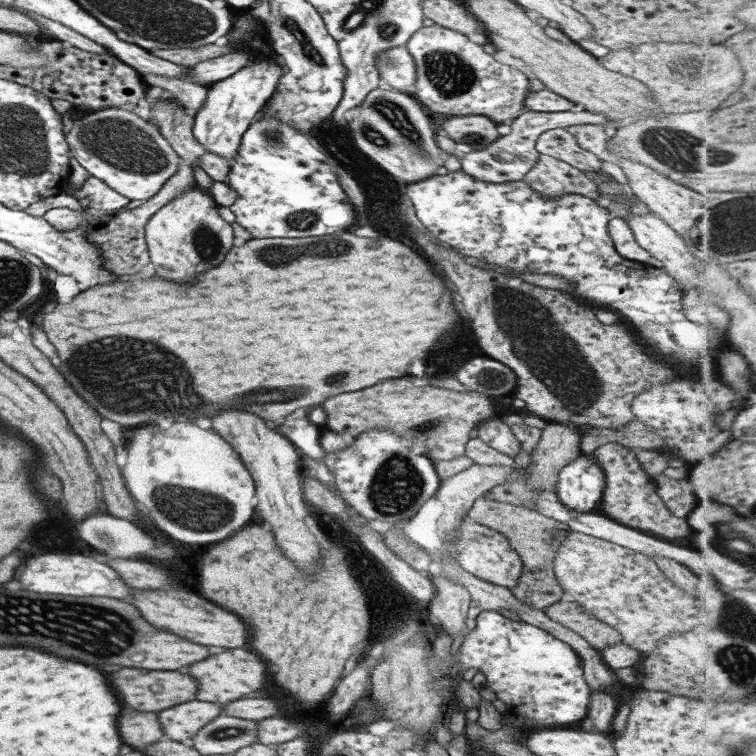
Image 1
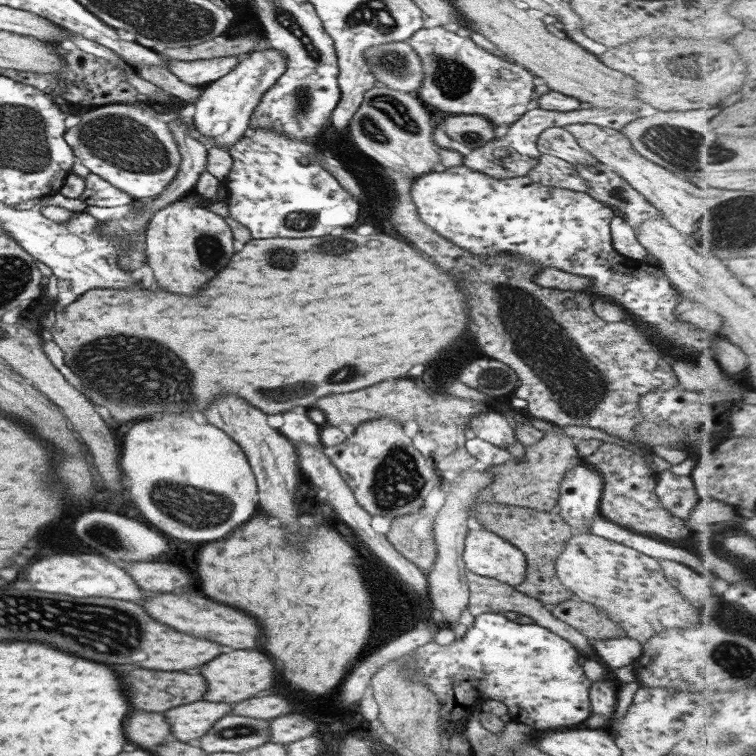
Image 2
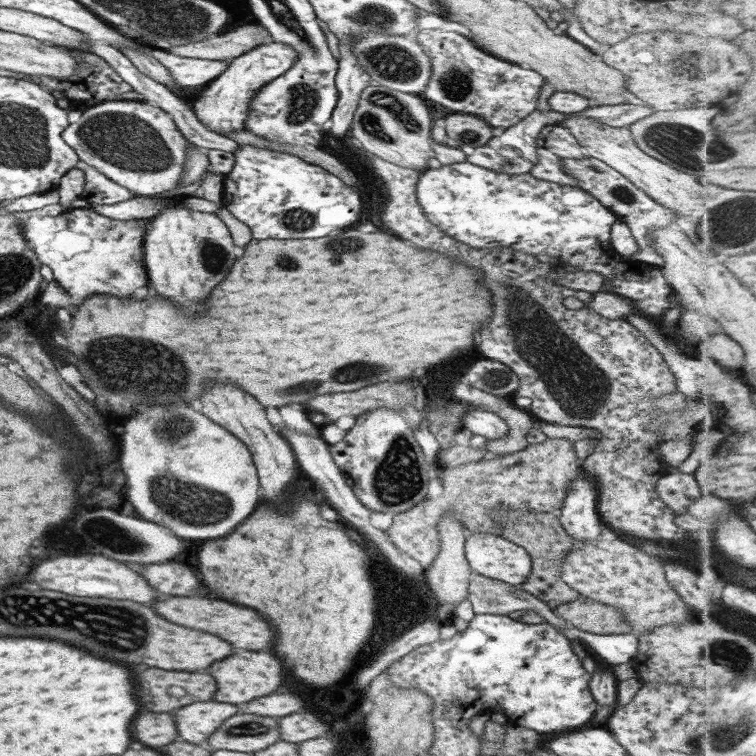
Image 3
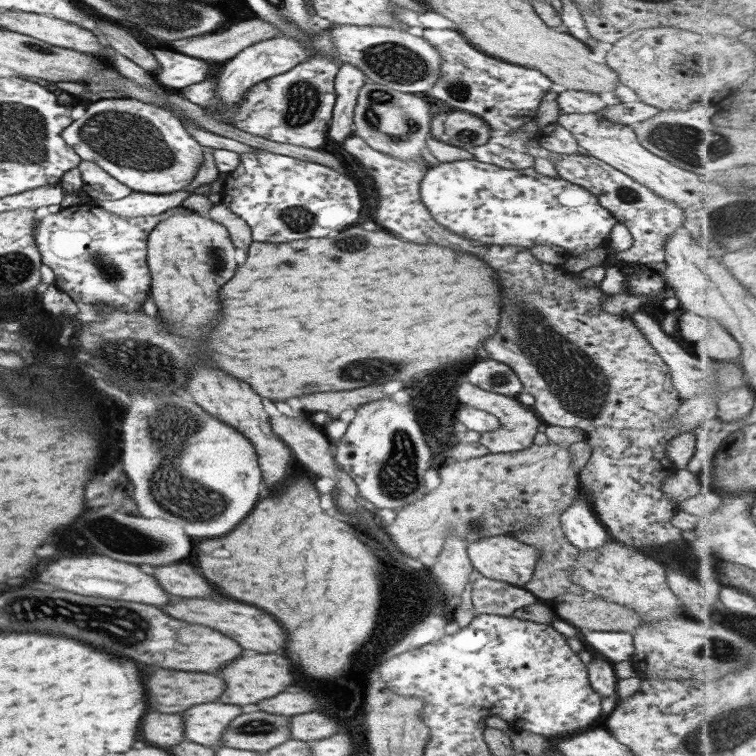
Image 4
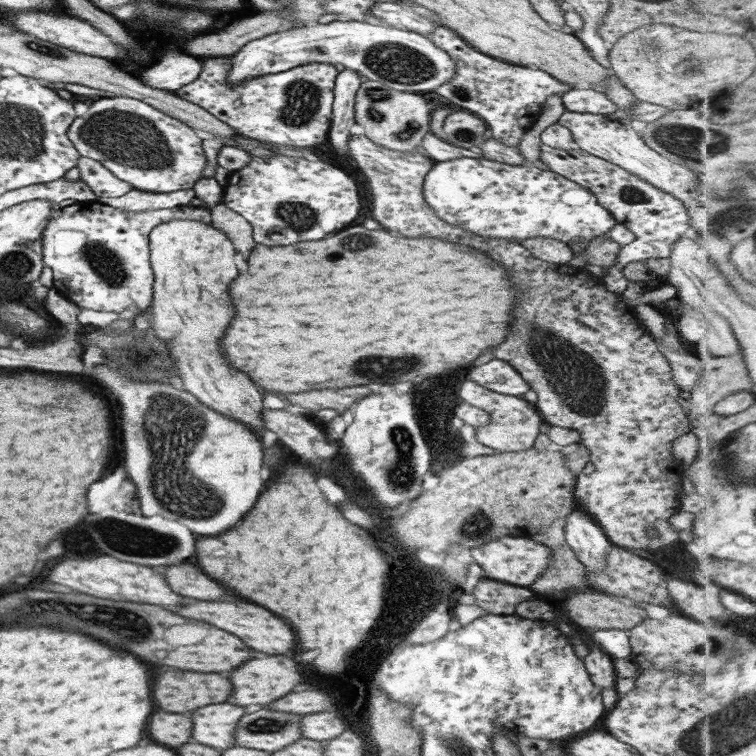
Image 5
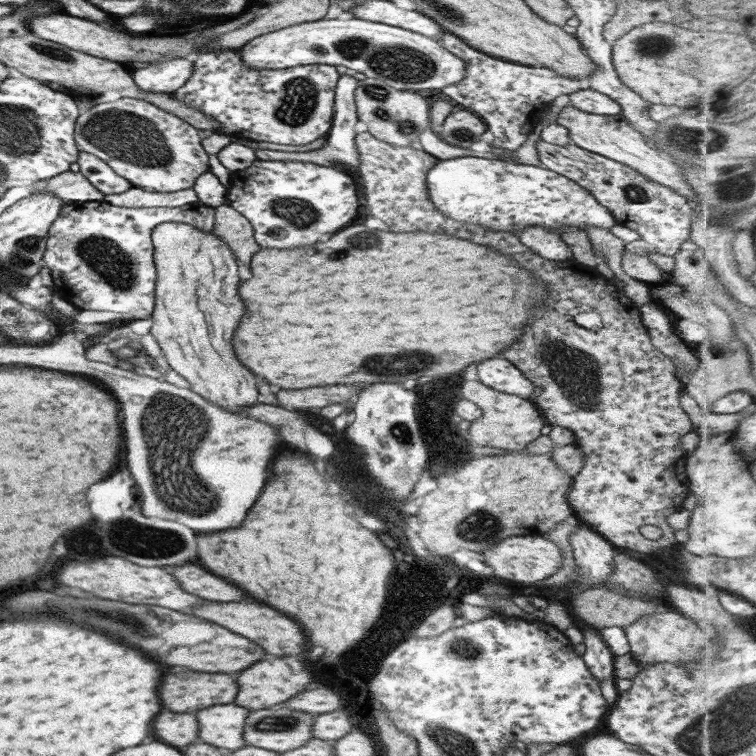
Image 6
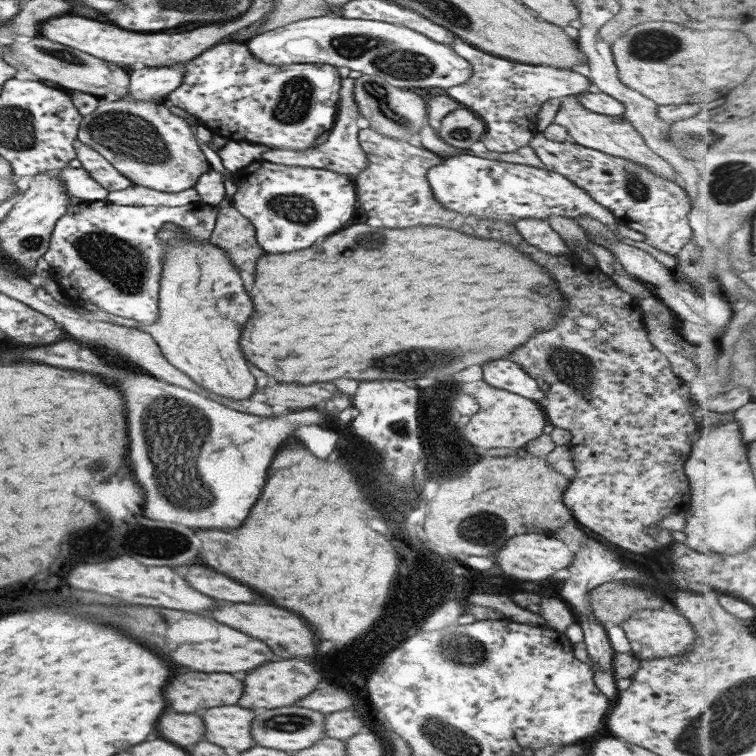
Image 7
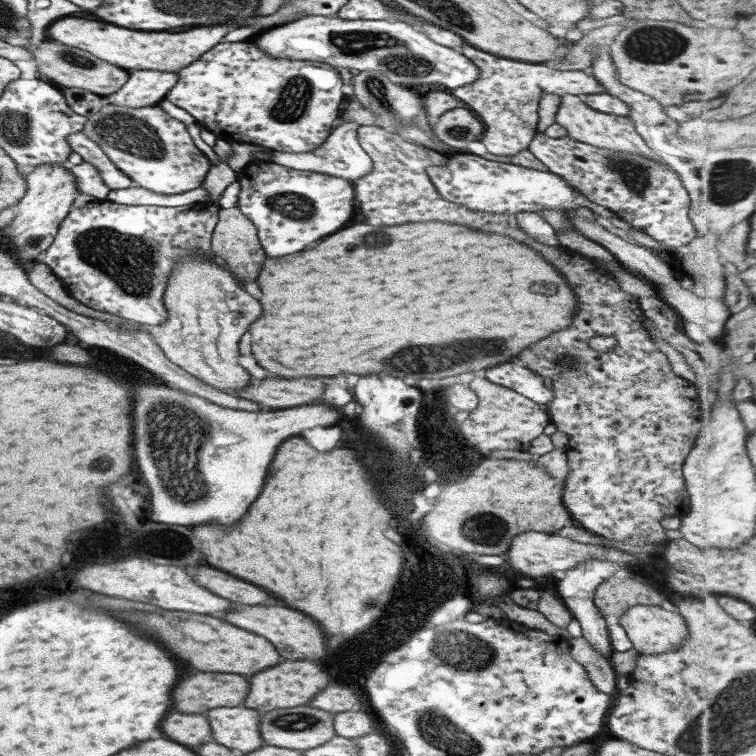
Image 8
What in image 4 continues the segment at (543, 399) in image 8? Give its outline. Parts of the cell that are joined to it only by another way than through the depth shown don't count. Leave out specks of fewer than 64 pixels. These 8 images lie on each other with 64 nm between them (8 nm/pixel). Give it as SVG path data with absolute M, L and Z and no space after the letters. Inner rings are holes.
M480 360L468 372L468 382L496 394L518 396L524 386L518 375L507 365L496 360Z

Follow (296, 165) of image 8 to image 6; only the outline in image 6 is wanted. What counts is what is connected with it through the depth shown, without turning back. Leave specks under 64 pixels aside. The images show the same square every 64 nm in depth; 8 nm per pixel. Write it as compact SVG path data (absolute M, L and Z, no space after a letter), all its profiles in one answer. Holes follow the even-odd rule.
M342 75L336 83L335 101L334 101L334 118L332 126L327 134L327 142L319 152L276 152L276 150L256 149L255 156L259 160L268 160L270 162L312 162L319 166L330 166L331 168L340 169L340 165L346 167L359 167L359 153L357 152L354 140L356 138L355 126L358 122L357 108L355 105L355 90L358 88L358 80L351 75Z

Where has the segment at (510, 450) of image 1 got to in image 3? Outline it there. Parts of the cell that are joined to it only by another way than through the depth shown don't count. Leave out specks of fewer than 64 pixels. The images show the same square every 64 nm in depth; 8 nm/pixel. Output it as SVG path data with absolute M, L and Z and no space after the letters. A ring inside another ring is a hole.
M472 408L462 414L464 428L472 434L484 436L487 440L498 440L508 434L508 426L500 415L485 411L480 408Z

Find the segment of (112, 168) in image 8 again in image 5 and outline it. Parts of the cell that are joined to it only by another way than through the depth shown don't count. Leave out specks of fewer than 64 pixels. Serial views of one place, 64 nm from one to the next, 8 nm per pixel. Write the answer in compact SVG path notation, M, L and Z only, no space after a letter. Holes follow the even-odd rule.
M82 157L78 160L78 169L80 169L80 178L88 184L88 188L102 198L118 198L130 192L131 184L116 178L110 170L107 170L102 164Z

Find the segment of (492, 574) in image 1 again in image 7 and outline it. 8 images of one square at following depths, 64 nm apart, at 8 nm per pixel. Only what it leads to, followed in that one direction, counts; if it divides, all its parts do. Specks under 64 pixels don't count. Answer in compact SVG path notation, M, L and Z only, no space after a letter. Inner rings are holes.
M522 533L511 536L506 544L502 545L496 553L494 553L494 562L500 568L500 572L504 576L516 582L536 582L546 580L552 577L557 570L569 568L570 563L574 561L578 548L574 544L566 544L562 540L549 534Z

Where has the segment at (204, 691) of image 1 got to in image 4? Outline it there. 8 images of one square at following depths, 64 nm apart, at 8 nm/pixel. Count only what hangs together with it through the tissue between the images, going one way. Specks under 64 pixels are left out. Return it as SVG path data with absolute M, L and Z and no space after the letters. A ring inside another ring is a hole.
M244 650L240 658L228 662L220 670L220 676L226 682L226 692L222 692L220 702L242 706L242 704L256 704L258 700L280 694L286 686L292 684L294 674L292 674L290 662L280 654L258 654L258 652Z

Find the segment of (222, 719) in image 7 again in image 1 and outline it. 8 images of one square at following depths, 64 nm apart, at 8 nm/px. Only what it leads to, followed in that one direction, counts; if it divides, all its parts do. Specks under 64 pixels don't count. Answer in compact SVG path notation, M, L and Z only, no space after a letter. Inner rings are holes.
M192 700L188 704L178 704L174 708L162 710L158 714L158 720L164 736L187 743L204 725L222 714L222 709L224 708L220 708L220 704Z

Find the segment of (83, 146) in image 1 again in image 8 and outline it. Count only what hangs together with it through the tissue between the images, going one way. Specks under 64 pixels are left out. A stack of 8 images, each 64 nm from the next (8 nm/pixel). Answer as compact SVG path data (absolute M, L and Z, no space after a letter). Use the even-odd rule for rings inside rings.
M105 103L98 112L86 115L84 134L108 156L108 159L121 171L133 180L136 186L160 194L182 194L199 188L210 171L211 162L196 148L186 124L170 117L160 104L146 105L138 108Z

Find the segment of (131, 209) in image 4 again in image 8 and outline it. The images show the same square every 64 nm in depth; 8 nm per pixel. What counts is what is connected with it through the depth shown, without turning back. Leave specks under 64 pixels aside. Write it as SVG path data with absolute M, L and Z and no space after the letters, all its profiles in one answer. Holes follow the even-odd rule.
M136 186L120 190L109 190L106 200L115 204L127 206L164 206L178 207L196 204L208 200L208 192L201 186L195 190L182 194L160 194L151 190Z

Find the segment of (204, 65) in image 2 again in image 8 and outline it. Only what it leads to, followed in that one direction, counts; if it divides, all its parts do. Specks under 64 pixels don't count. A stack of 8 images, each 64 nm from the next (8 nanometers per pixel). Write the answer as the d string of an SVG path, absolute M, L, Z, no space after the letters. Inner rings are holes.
M135 70L126 84L105 98L105 103L132 108L159 104L178 82L178 72Z

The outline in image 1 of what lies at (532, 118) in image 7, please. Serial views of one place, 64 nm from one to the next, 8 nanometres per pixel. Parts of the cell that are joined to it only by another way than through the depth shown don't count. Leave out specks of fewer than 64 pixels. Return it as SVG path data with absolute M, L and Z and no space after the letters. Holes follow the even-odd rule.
M432 24L414 32L406 46L416 64L416 90L412 96L432 112L452 116L482 115L501 124L512 122L526 111L531 76L496 61L491 51L466 35Z

